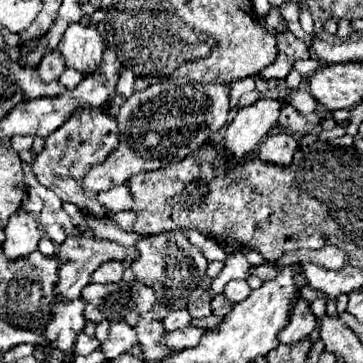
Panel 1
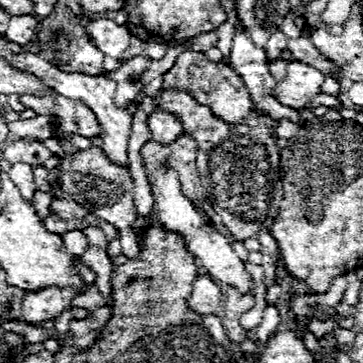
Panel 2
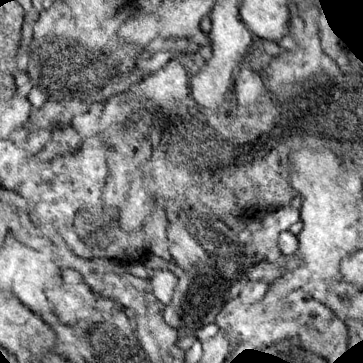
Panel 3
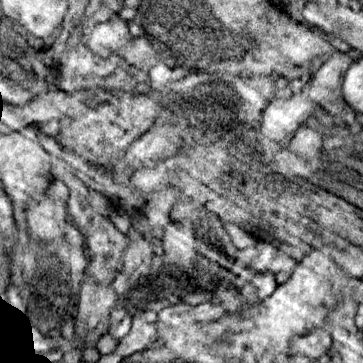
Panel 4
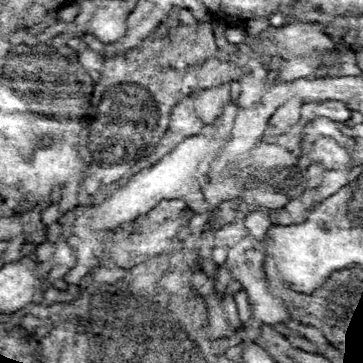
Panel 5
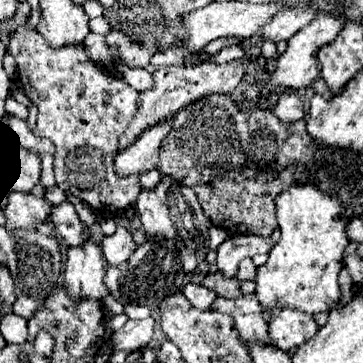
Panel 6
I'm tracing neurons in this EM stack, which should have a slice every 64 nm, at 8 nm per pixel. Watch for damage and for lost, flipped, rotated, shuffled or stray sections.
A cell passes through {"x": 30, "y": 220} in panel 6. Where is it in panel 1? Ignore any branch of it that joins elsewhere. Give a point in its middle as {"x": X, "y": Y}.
{"x": 22, "y": 232}

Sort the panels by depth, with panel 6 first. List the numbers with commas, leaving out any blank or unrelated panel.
6, 3, 4, 1, 2, 5

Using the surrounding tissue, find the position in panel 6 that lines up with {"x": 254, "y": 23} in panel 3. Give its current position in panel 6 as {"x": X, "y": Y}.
{"x": 325, "y": 65}

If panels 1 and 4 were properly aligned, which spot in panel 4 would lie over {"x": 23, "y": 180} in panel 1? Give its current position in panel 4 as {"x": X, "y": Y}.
{"x": 50, "y": 167}

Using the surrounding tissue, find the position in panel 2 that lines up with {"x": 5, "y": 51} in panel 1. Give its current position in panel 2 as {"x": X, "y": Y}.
{"x": 299, "y": 9}

